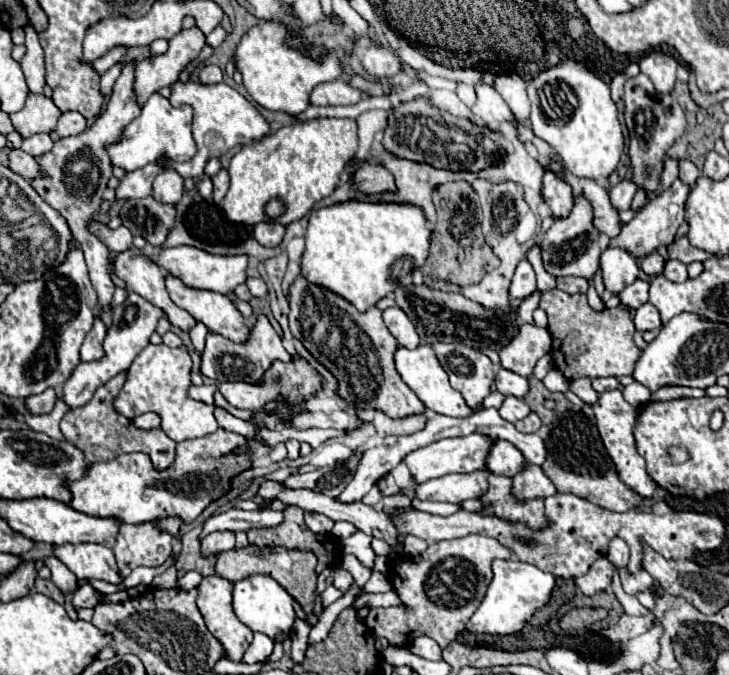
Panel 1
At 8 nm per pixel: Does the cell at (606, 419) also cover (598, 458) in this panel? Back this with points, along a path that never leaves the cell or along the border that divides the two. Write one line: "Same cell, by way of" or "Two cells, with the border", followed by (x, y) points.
Two cells, with the border (590, 414), (593, 416), (594, 421), (596, 421), (601, 440), (612, 461), (615, 463), (619, 478), (631, 490), (640, 494)

